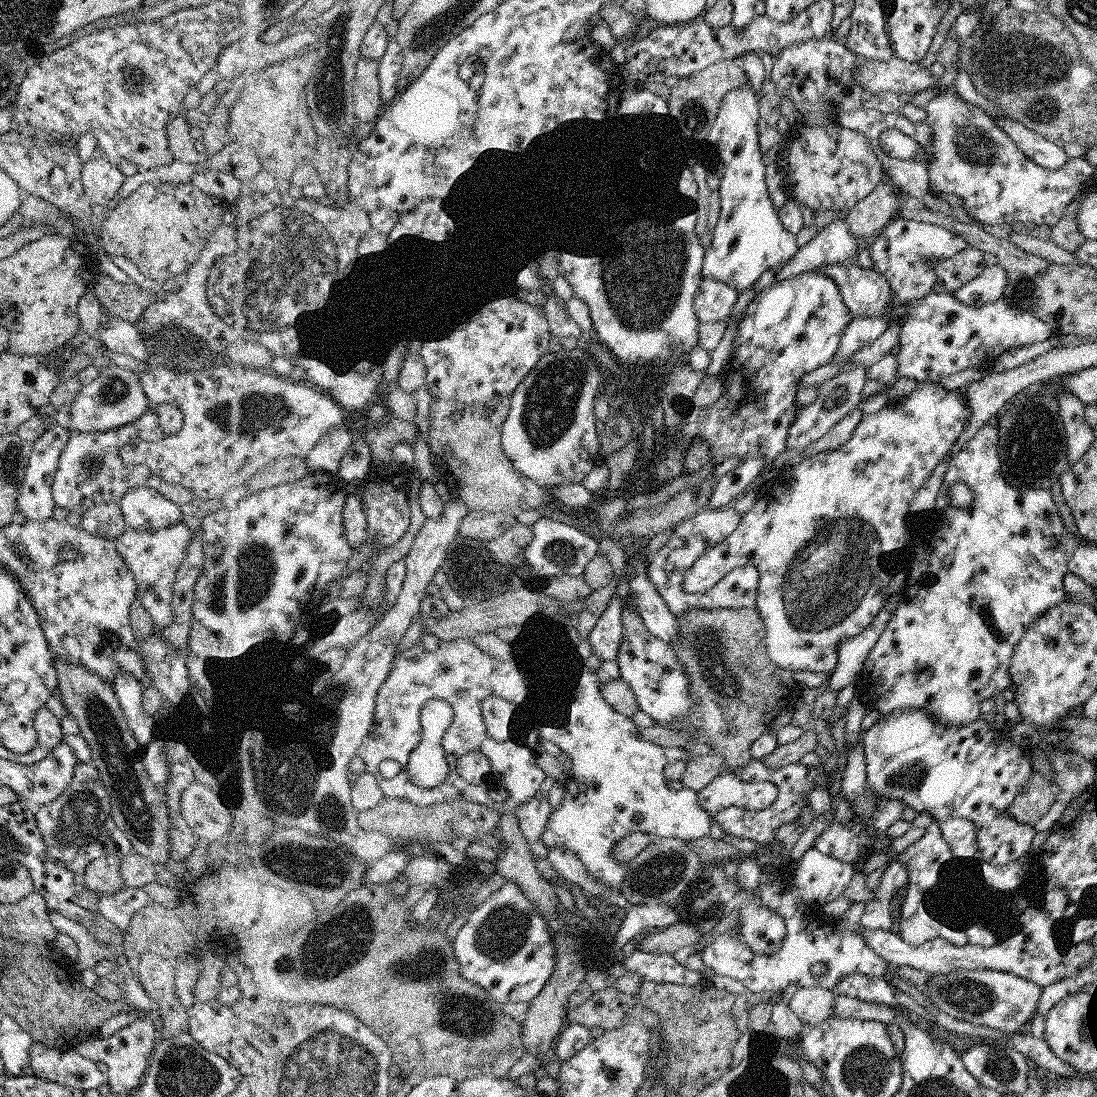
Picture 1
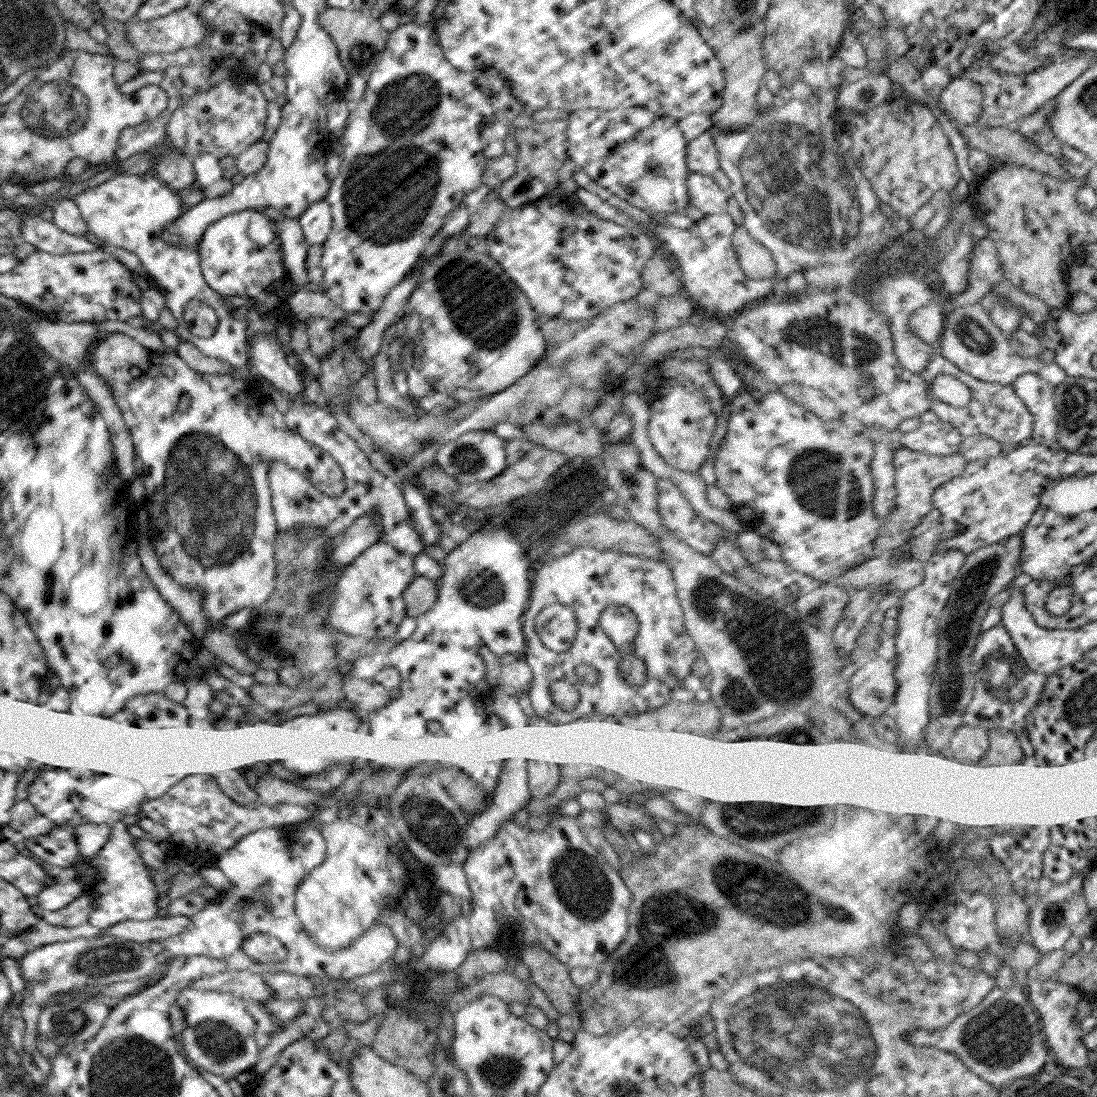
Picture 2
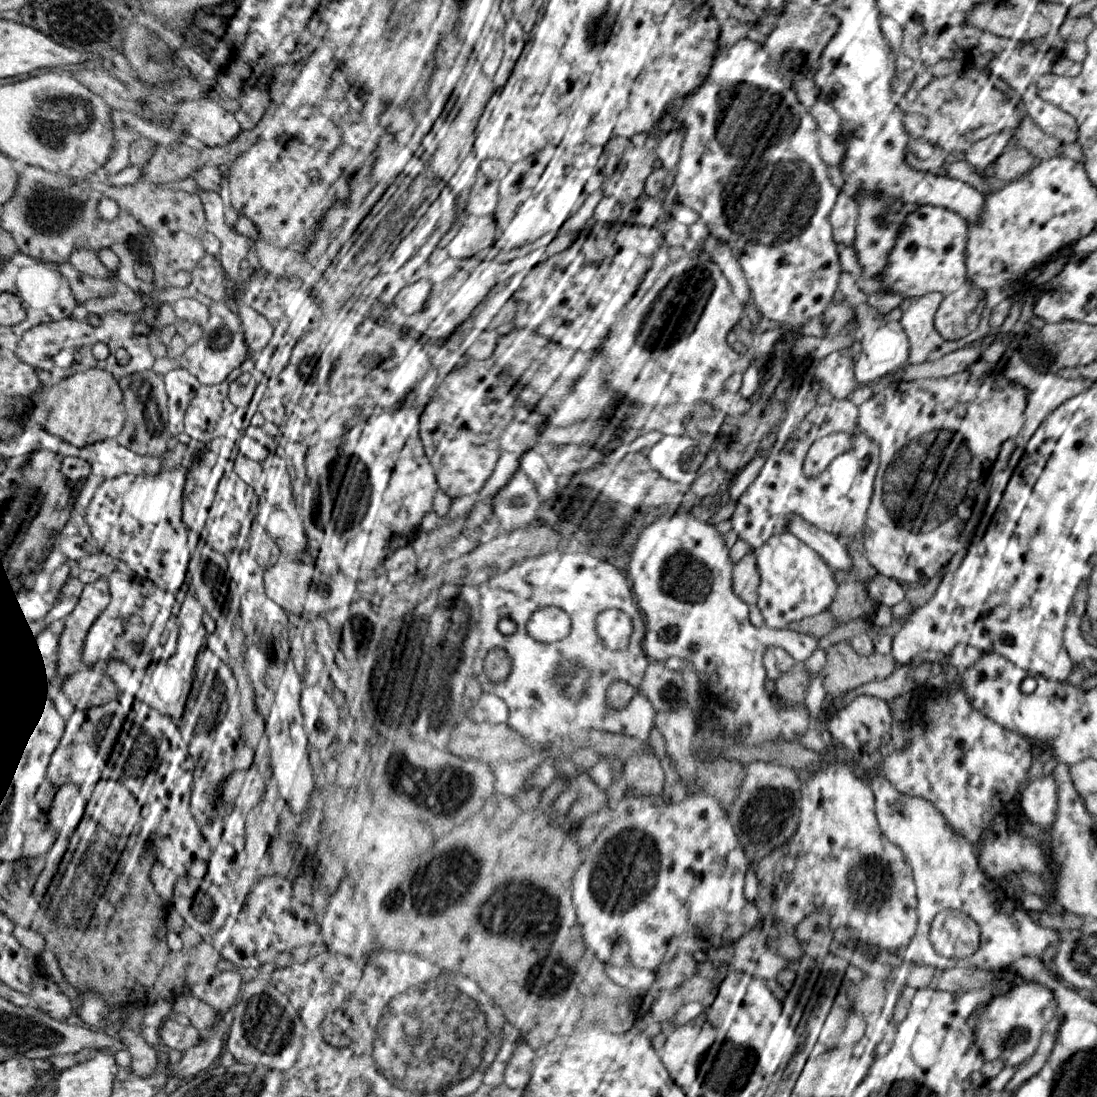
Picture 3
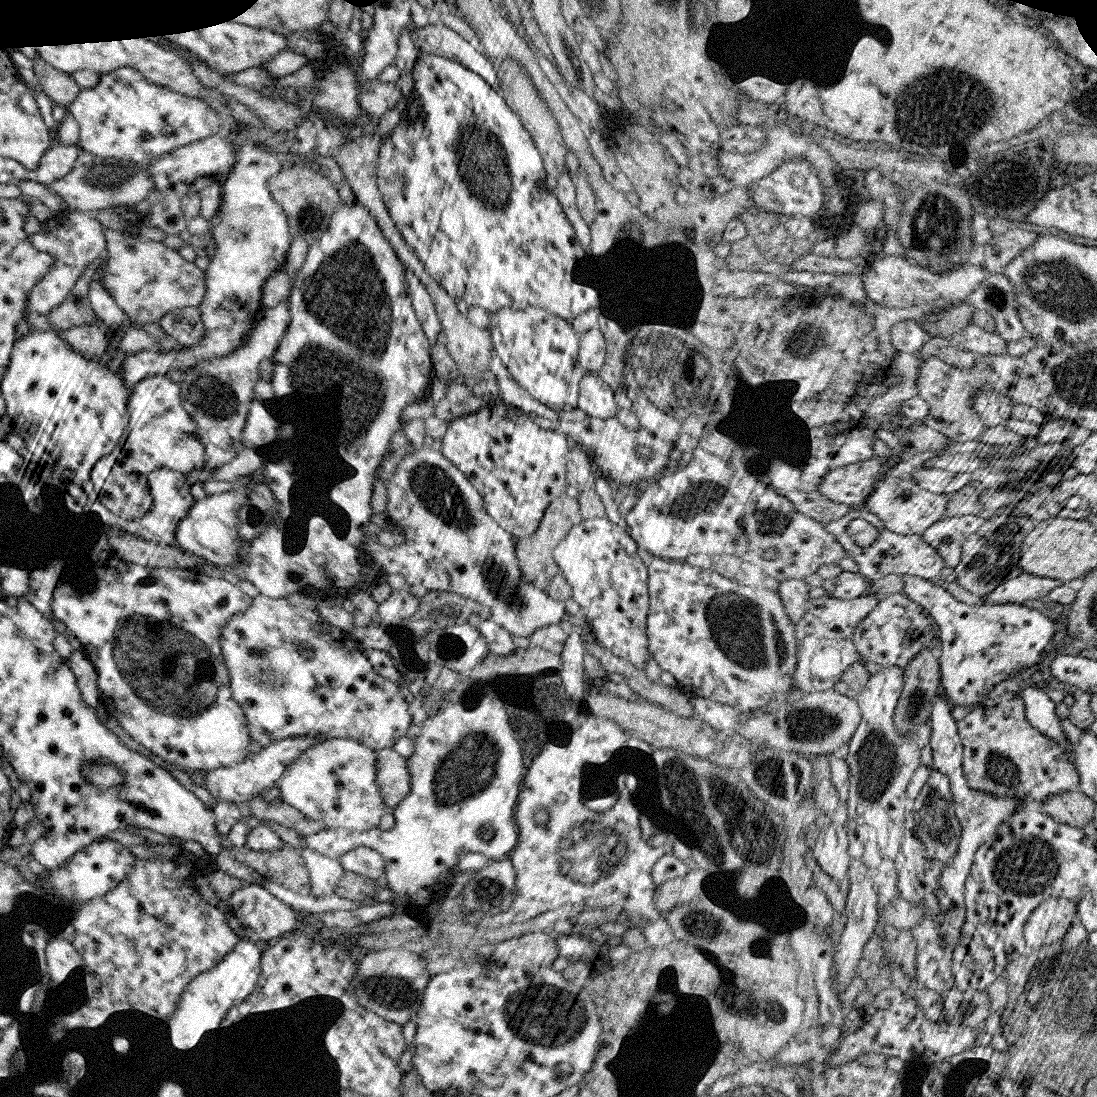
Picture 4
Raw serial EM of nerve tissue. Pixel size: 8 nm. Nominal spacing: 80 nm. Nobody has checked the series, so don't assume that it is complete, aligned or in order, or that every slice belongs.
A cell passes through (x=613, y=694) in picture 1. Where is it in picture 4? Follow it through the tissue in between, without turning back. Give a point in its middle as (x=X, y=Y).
(x=390, y=771)

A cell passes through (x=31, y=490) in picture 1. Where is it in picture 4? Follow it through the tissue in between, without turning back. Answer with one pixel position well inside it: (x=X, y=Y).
(x=947, y=535)

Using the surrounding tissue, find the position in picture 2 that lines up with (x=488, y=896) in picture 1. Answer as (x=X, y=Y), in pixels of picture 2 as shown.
(x=591, y=849)

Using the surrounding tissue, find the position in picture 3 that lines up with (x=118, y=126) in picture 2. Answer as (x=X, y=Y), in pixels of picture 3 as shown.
(x=1085, y=110)

